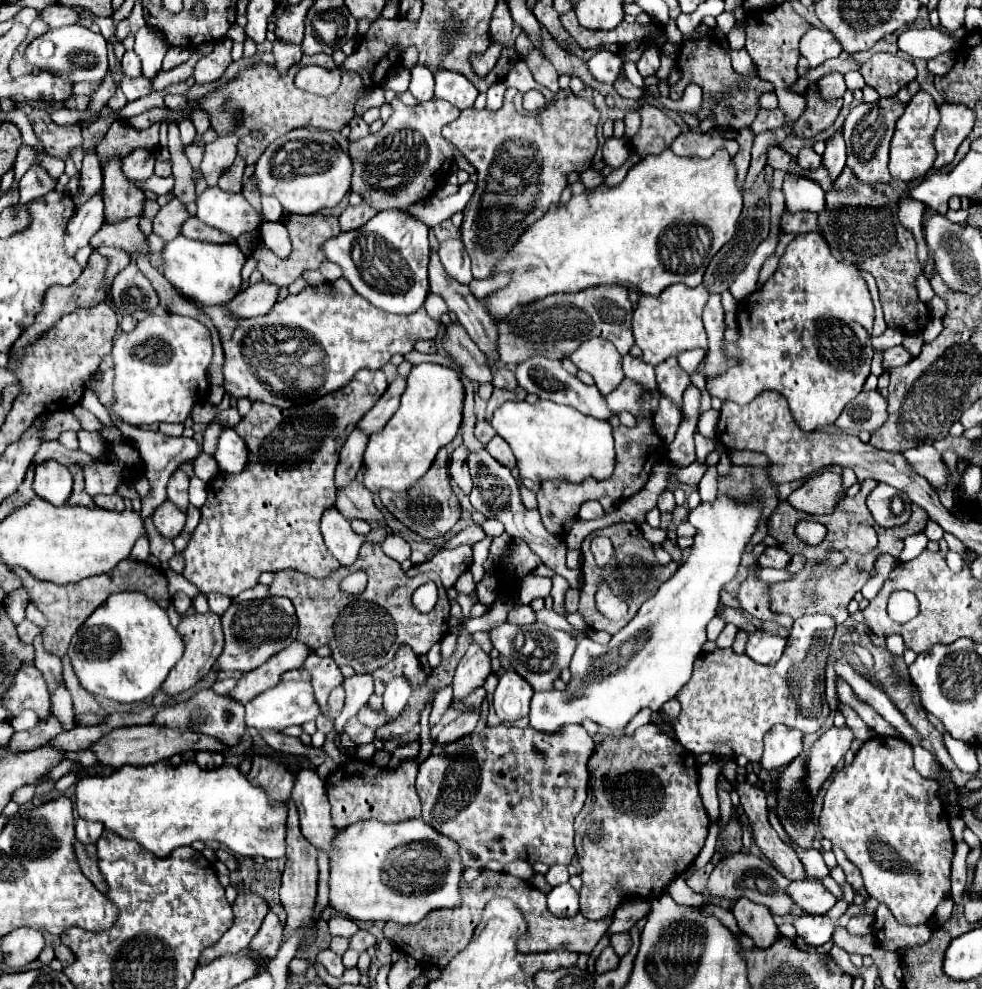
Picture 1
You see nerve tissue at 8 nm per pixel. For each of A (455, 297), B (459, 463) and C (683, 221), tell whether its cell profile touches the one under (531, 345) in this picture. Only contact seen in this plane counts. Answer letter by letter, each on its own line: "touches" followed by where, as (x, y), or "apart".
A: touches (497, 340)
B: apart
C: touches (564, 292)

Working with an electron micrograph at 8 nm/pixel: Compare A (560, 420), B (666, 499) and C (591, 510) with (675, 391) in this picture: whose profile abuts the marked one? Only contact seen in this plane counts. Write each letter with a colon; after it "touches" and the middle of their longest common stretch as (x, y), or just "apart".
A: apart
B: apart
C: apart

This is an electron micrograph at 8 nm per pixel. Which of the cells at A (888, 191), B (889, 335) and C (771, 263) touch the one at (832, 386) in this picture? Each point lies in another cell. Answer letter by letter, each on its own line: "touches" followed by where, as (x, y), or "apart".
A: touches (824, 238)
B: touches (871, 343)
C: touches (772, 275)

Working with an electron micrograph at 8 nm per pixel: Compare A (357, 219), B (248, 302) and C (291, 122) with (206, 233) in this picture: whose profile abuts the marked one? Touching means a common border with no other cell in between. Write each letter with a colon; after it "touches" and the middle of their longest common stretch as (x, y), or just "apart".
A: apart
B: apart
C: apart

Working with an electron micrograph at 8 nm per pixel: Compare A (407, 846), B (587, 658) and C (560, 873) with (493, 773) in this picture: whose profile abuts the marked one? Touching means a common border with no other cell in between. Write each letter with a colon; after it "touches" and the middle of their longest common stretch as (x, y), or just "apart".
A: touches (447, 837)
B: touches (553, 732)
C: touches (558, 863)

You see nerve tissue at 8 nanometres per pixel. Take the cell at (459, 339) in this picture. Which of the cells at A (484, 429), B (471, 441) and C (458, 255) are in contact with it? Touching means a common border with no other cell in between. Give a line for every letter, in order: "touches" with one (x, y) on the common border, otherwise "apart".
A: apart
B: touches (466, 377)
C: apart

